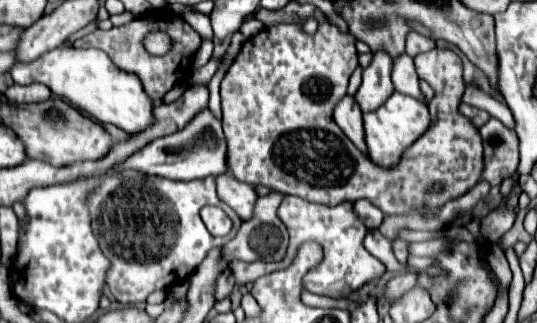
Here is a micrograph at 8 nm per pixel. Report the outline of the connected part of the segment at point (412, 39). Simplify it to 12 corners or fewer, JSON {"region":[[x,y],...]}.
{"region":[[409,34],[405,54],[417,56],[435,46],[433,40]]}

